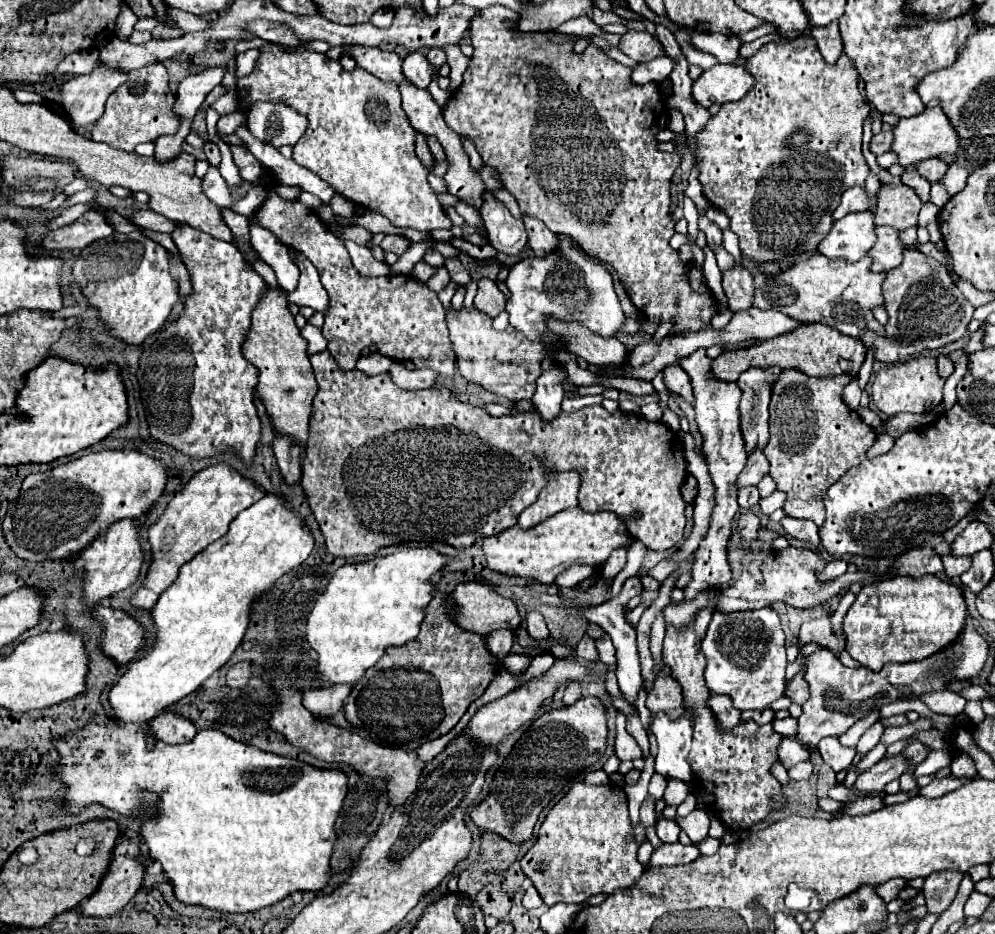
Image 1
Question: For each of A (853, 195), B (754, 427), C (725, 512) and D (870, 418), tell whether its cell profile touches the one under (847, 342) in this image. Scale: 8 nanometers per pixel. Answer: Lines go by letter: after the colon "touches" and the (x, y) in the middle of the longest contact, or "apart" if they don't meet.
A: apart
B: touches (757, 366)
C: touches (715, 378)
D: apart

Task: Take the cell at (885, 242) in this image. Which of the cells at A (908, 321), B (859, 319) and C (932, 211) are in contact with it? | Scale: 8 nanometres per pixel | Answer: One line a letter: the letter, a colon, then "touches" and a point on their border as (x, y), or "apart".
A: touches (897, 264)
B: touches (871, 264)
C: apart

